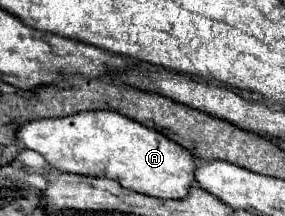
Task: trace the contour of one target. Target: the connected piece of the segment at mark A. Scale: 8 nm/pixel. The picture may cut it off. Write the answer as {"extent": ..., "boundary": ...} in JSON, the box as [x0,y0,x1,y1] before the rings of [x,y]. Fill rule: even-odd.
{"extent":[16,110,196,200],"boundary":[[[110,110],[32,120],[32,124],[24,124],[18,130],[16,138],[26,148],[40,152],[58,172],[118,180],[124,188],[154,198],[182,200],[196,182],[196,158],[186,148],[174,144],[160,132]]]}

